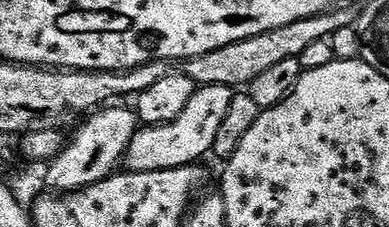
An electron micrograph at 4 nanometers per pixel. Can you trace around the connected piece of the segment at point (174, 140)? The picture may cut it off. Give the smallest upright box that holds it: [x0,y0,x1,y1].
[123,86,234,173]

